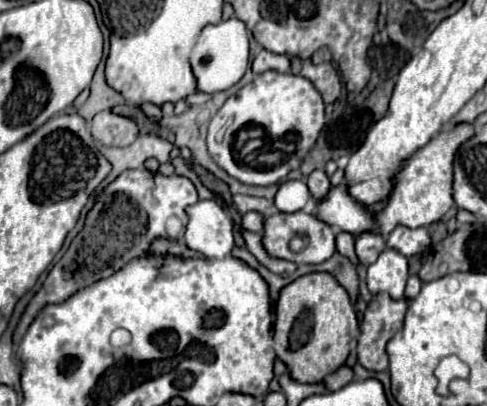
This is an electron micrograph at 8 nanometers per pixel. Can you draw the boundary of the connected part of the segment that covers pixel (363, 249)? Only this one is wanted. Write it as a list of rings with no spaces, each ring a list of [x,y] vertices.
[[[363,234],[363,238],[359,238],[359,242],[355,242],[355,252],[361,264],[369,266],[371,262],[375,262],[375,258],[385,250],[385,240],[383,238],[375,238],[375,234]]]

